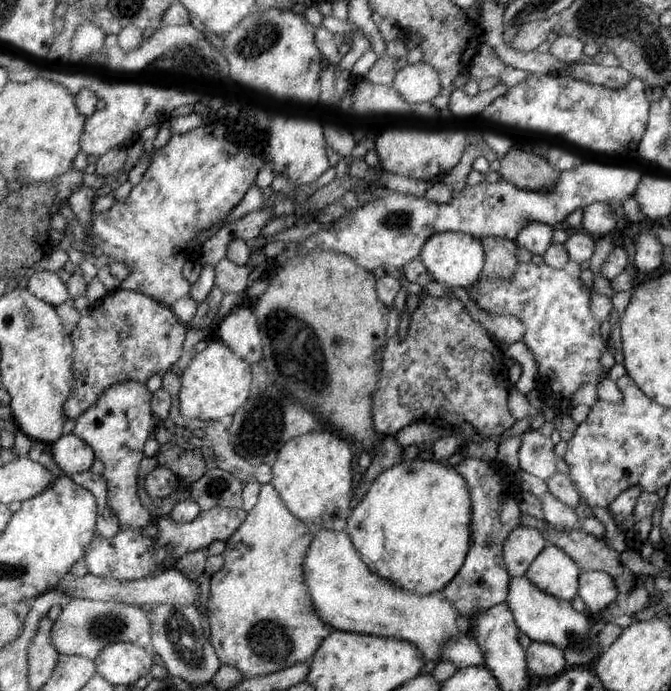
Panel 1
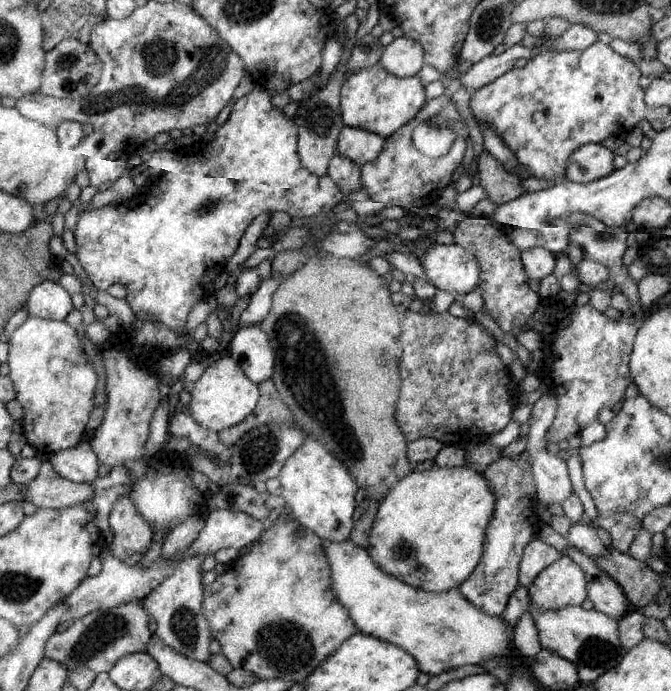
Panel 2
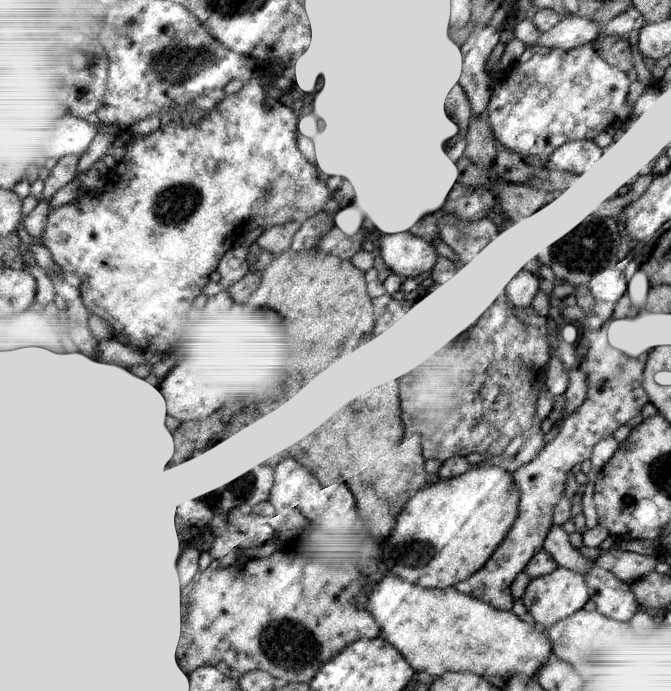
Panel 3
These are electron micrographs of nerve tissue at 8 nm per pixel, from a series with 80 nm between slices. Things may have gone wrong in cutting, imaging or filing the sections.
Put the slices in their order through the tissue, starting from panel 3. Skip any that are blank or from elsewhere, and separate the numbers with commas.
3, 2, 1

